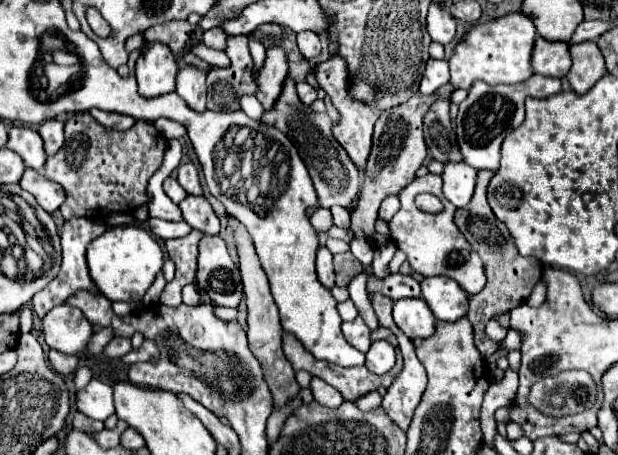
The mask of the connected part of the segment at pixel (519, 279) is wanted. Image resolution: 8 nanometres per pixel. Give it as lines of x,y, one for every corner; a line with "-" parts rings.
481,170
477,176
477,186
475,186
475,194
473,194
471,202
465,208
459,208
455,212
455,224
463,232
463,236
471,244
471,248
481,256
483,266
485,266
485,276
487,276
485,288
479,294
469,296
469,310
467,312
467,318
474,329
475,346
479,348
483,358
489,358
497,350
497,342
489,340
489,336
485,334
487,323
495,314
509,312
519,304
523,304
529,298
533,286
543,276
543,264
537,258
521,256
517,252
517,246
513,242
507,226
503,226
495,218
491,206
487,204
487,186
489,186
491,178
493,178
493,172

